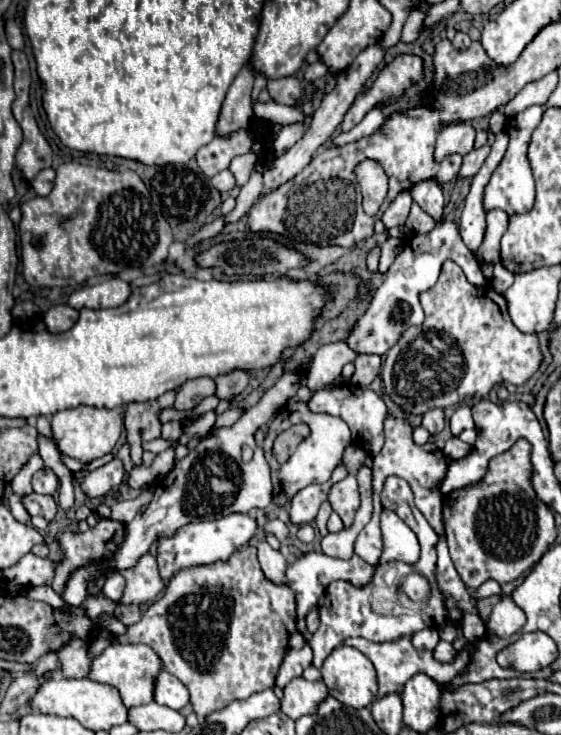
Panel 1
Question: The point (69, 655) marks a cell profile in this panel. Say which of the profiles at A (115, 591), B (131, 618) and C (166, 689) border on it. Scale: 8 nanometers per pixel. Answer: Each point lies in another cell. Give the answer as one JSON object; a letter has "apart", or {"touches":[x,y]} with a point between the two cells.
{"A":"apart","B":"apart","C":"apart"}

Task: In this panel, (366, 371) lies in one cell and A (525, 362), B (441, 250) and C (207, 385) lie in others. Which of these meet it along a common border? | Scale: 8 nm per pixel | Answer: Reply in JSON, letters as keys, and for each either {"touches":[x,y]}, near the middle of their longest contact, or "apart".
{"A":{"touches":[381,367]},"B":{"touches":[372,353]},"C":"apart"}

